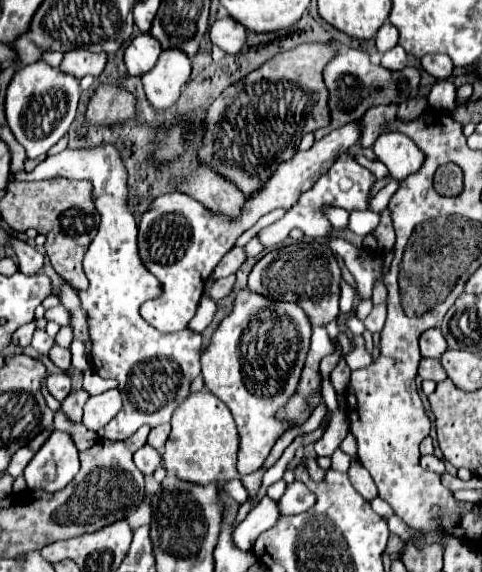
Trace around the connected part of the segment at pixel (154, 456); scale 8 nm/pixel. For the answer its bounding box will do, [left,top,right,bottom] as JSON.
[135,444,161,476]

